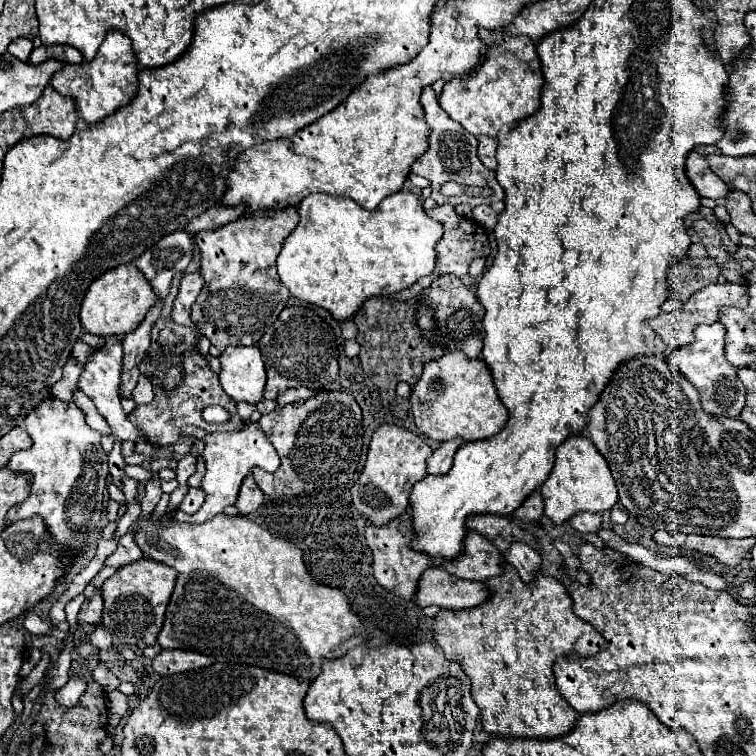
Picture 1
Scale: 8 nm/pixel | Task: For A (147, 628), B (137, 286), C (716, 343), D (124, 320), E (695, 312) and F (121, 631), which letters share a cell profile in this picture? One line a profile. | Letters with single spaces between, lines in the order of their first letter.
A F
B D
C
E

